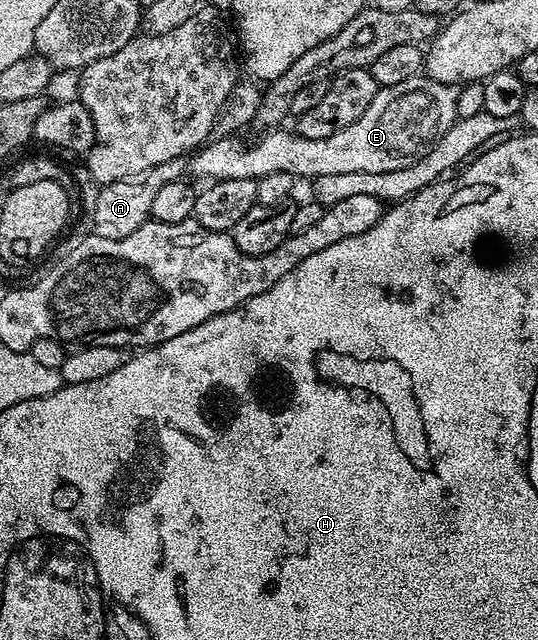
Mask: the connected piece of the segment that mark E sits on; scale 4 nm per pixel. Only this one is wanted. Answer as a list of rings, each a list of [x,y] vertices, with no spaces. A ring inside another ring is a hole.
[[[427,74],[415,75],[412,79],[400,82],[398,85],[379,88],[370,101],[366,113],[354,121],[354,125],[346,125],[338,133],[334,133],[325,139],[307,139],[297,135],[295,130],[268,129],[263,132],[261,139],[253,143],[241,143],[238,137],[216,137],[205,142],[191,156],[192,171],[196,175],[205,175],[208,181],[228,178],[260,179],[264,174],[282,170],[295,177],[309,175],[333,175],[334,173],[390,173],[394,169],[402,169],[414,161],[418,161],[428,150],[456,124],[458,112],[456,112],[457,88],[451,83],[439,83],[428,78]]]

